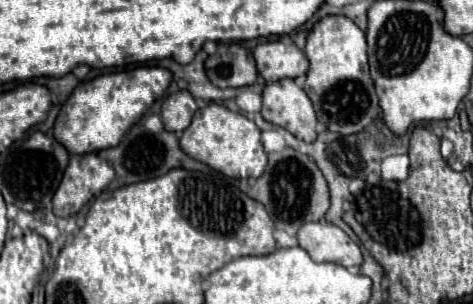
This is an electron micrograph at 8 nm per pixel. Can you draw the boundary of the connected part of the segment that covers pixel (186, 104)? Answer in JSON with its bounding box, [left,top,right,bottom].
[161,90,197,132]

